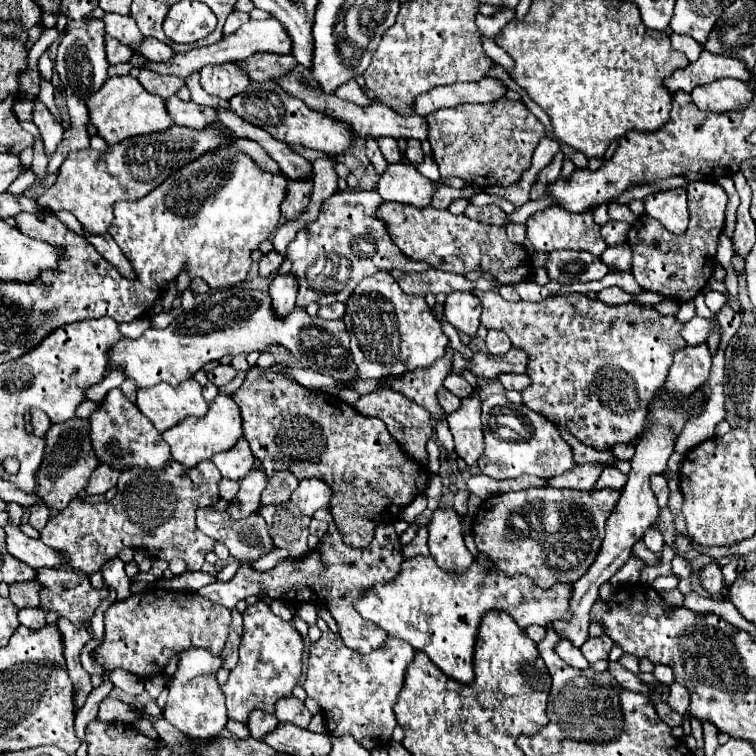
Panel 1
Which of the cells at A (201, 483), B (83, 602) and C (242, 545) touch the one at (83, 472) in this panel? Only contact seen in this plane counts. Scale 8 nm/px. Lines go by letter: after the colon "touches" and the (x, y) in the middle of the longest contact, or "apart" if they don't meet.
A: touches (69, 503)
B: apart
C: apart

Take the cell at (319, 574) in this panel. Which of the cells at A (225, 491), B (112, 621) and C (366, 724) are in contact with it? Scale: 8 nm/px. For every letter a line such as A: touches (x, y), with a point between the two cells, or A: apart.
A: apart
B: touches (213, 601)
C: touches (358, 651)

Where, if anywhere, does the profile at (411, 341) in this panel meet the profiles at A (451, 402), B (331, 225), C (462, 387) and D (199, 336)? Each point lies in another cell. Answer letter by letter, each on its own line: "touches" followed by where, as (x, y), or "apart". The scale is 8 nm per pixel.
A: apart
B: touches (394, 279)
C: apart
D: touches (350, 349)

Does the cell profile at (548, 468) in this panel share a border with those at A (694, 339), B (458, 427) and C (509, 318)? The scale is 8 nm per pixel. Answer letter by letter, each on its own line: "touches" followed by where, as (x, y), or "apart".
A: apart
B: touches (482, 433)
C: touches (540, 413)

